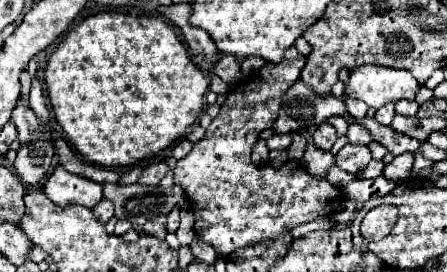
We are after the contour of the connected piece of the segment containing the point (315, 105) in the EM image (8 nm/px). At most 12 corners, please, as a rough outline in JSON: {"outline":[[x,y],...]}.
{"outline":[[298,81],[286,91],[276,133],[348,117],[342,99],[318,97]]}

